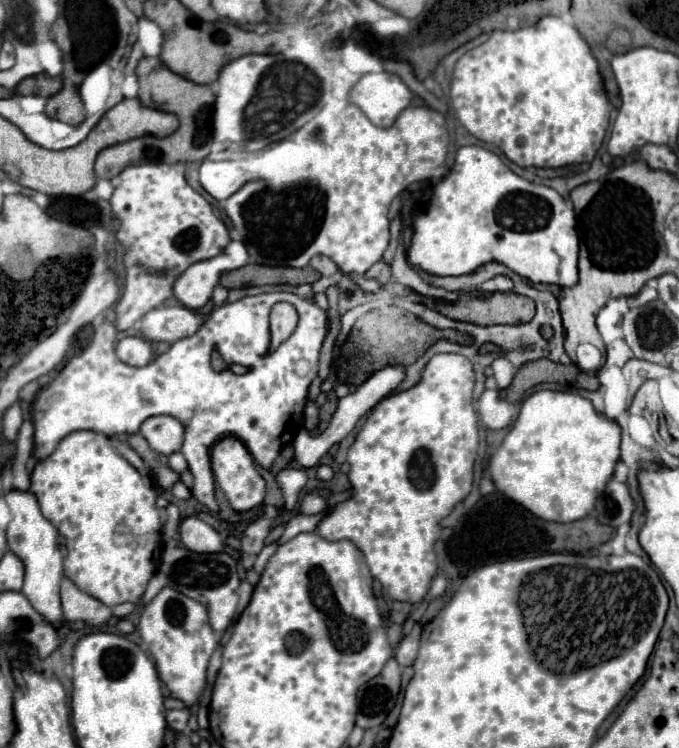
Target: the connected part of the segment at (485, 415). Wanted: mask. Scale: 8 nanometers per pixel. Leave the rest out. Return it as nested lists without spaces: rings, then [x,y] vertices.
[[[486,389],[478,401],[478,413],[488,429],[504,429],[512,423],[514,405],[500,399],[498,391]]]

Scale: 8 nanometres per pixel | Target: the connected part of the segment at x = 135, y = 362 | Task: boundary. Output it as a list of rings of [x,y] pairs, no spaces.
[[[124,337],[116,345],[116,355],[126,365],[144,367],[152,361],[152,347],[142,337]]]

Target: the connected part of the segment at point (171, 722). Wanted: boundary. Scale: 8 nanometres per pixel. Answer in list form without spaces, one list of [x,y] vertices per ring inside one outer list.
[[[190,709],[166,711],[166,723],[172,731],[184,731],[184,727],[188,723],[188,717],[190,717]]]

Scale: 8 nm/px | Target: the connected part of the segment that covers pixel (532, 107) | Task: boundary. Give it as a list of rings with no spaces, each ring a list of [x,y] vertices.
[[[542,17],[542,19],[538,19],[536,25],[530,25],[530,27],[518,29],[518,31],[492,31],[492,35],[486,43],[470,49],[468,53],[464,53],[456,61],[454,73],[452,73],[452,83],[450,83],[450,99],[452,99],[452,107],[454,107],[454,113],[456,113],[458,121],[474,137],[500,147],[502,153],[520,167],[564,167],[564,165],[590,163],[594,159],[598,147],[602,145],[604,137],[606,137],[606,129],[608,129],[608,121],[610,121],[608,99],[606,99],[602,79],[600,79],[600,73],[598,73],[598,63],[592,57],[588,43],[576,31],[576,27],[562,21],[560,17]]]

